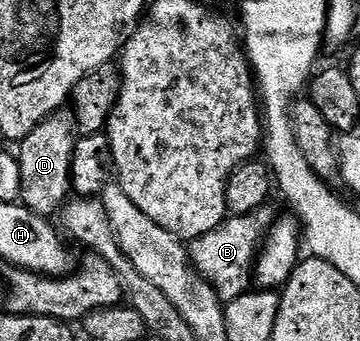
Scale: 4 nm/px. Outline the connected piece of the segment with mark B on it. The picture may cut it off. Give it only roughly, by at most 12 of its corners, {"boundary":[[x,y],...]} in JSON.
{"boundary":[[270,205],[189,240],[223,304],[251,290],[275,220]]}

